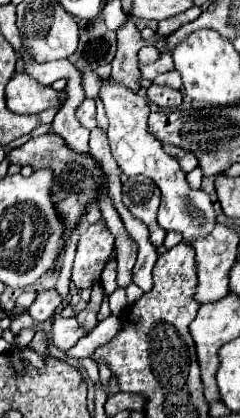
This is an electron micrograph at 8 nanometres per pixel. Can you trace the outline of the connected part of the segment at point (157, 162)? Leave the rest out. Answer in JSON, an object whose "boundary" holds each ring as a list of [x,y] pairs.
{"boundary":[[[106,77],[100,81],[100,99],[104,103],[106,115],[110,119],[108,125],[108,139],[112,147],[112,157],[116,159],[118,167],[126,175],[146,175],[150,177],[160,189],[162,189],[162,203],[158,209],[158,225],[166,231],[176,231],[182,233],[184,243],[192,245],[196,239],[208,237],[214,229],[216,213],[212,209],[210,197],[202,189],[192,189],[186,181],[186,173],[180,169],[178,161],[170,157],[168,153],[162,151],[162,143],[148,135],[146,121],[150,115],[148,103],[134,93],[132,89],[126,89],[124,85],[118,85],[112,77]]]}

